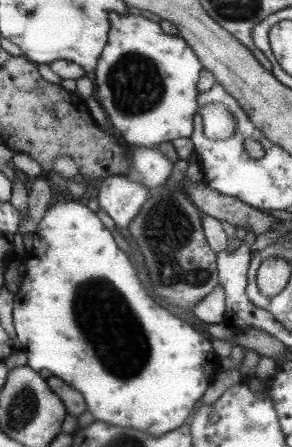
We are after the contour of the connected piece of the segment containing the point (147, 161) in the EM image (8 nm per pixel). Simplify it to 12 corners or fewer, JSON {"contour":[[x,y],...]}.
{"contour":[[153,147],[137,148],[133,178],[150,190],[163,184],[173,168]]}

